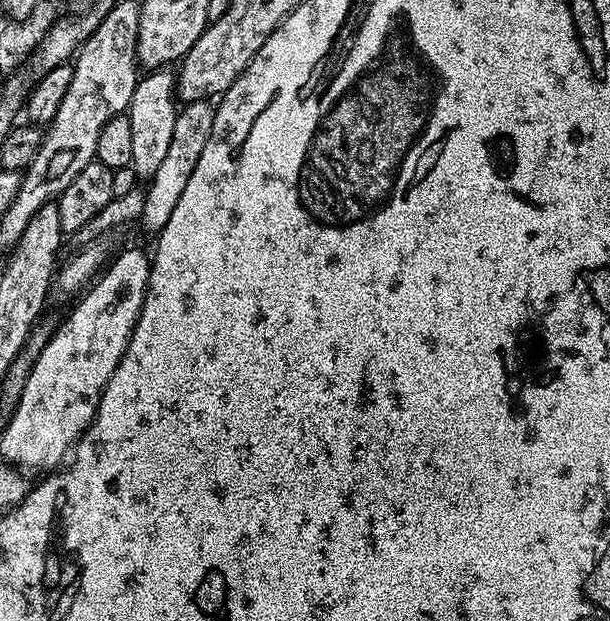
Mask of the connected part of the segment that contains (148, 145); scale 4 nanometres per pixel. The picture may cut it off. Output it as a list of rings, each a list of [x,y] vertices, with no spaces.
[[[153,69],[138,78],[127,112],[131,121],[131,161],[138,180],[152,179],[155,169],[159,169],[168,147],[171,146],[171,136],[175,130],[175,117],[178,110],[177,77],[172,70]]]

